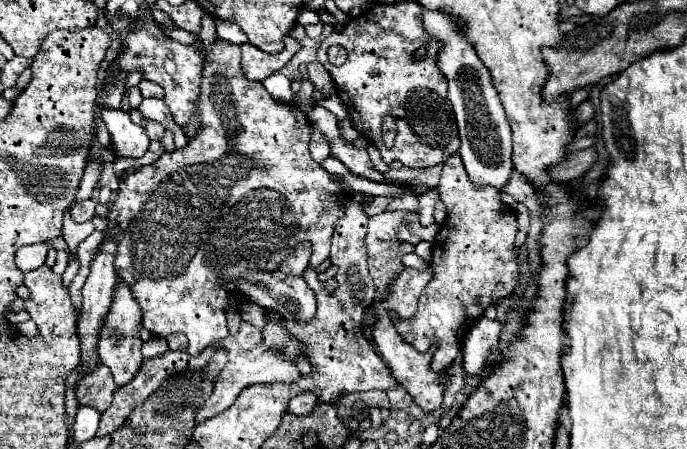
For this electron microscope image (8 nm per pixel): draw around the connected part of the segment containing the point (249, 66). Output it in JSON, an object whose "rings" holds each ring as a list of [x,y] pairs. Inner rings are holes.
{"rings":[[[286,36],[284,50],[278,54],[266,54],[254,48],[252,44],[242,44],[240,48],[242,48],[242,72],[248,80],[256,80],[256,82],[262,82],[270,74],[278,72],[300,50],[298,42],[290,36]]]}

